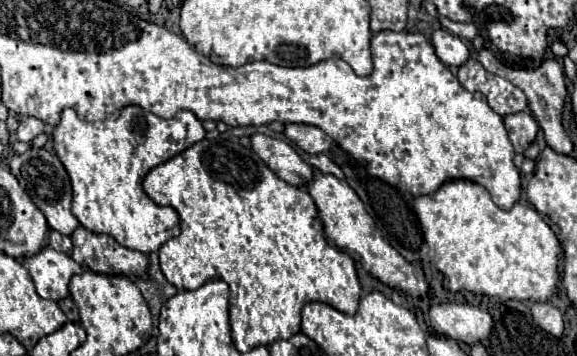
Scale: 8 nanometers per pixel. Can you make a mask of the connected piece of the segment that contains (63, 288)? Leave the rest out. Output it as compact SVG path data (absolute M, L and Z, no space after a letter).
M51 247L41 249L37 255L23 261L25 269L33 277L39 297L59 301L69 295L69 281L81 273L83 267L71 259L71 255L55 251Z

